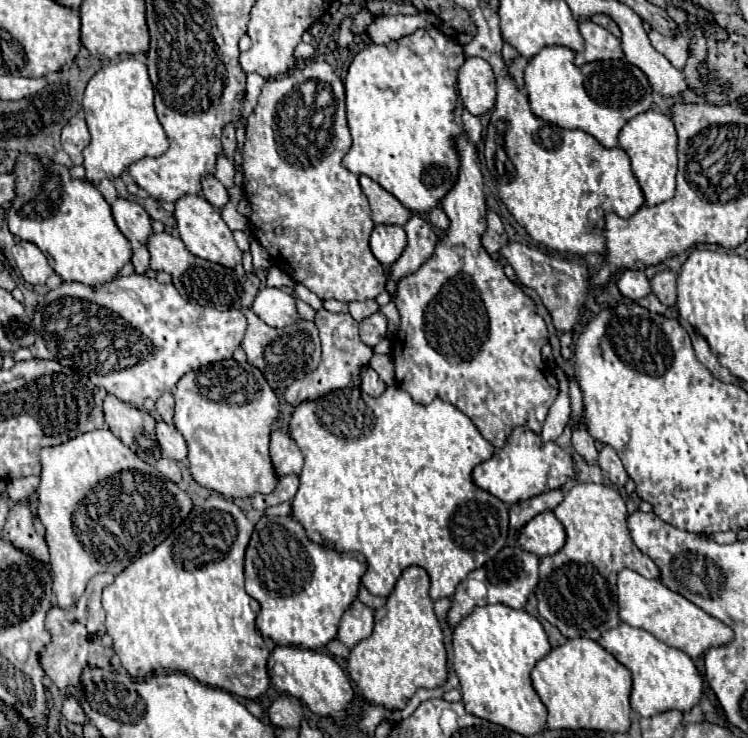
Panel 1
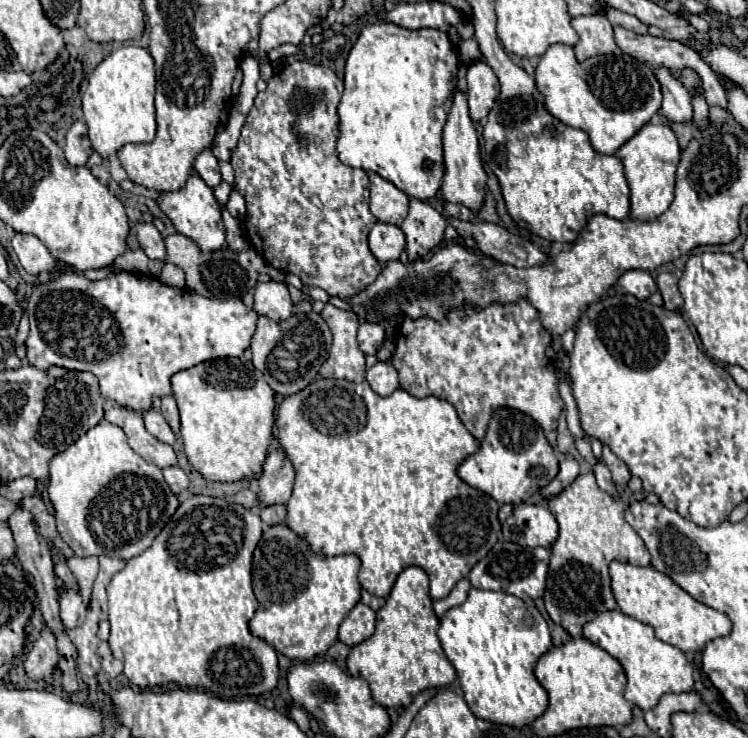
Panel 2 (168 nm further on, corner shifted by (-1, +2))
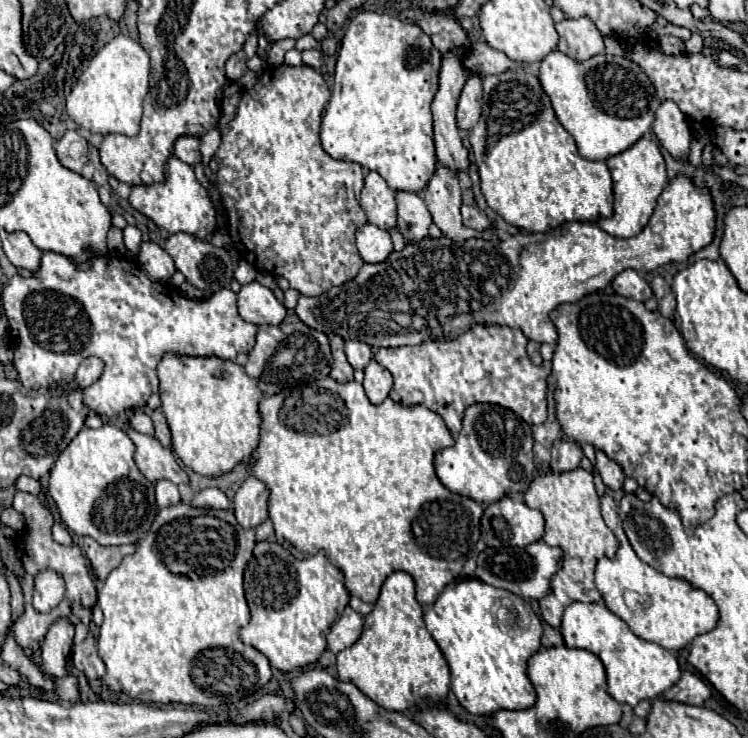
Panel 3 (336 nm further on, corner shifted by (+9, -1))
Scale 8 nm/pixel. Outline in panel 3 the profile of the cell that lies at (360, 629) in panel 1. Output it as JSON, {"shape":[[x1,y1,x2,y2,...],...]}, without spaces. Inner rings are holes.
{"shape":[[348,606,344,614,332,624,332,630,328,634,328,648,334,654,338,654,344,648,350,648,360,638,362,626,364,626,364,618]]}

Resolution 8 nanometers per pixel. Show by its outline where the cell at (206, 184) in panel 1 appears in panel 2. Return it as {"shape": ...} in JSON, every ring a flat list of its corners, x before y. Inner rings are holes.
{"shape":[[202,151,196,161,194,161,194,169,196,173,206,181,206,185,210,189,218,187,222,183,222,177,220,177,220,165,216,161,216,157,210,153,210,151]]}

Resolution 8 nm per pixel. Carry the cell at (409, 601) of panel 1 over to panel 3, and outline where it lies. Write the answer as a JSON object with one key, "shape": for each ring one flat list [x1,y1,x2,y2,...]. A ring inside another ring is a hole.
{"shape":[[392,572,382,586,380,598,364,618,360,640,336,656,337,675,352,682,362,694,386,710,412,710,422,700,440,704,450,690,450,670,436,640,424,626,422,606,414,596,414,580,406,572]]}

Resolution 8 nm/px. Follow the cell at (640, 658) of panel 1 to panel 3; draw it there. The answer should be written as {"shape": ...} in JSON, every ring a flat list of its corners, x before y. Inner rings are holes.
{"shape":[[572,602,562,616,560,632,568,648,584,648,602,660,608,694,620,704,636,706,640,700,652,700,672,688,680,678,680,666,670,650,638,638,628,624,612,614,602,602]]}

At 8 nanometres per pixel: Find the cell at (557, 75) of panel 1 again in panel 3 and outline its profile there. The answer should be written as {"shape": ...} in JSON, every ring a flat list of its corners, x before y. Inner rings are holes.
{"shape":[[554,50,542,60,538,78,542,82,544,92,552,100,552,108,554,108,560,124,574,136,578,154,586,160,608,160,610,156,616,156,616,154,628,150,644,134,650,132,650,128,654,124,654,114,660,106,652,82,640,70,640,66,634,64,628,56,596,54,586,62,578,62,578,60,570,60,566,54]]}

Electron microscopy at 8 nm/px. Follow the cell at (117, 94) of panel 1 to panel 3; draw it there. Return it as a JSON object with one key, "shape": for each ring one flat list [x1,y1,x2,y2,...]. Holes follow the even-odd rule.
{"shape":[[114,36,88,64,82,76,72,86,66,98,66,108,70,118,88,132,106,134,126,134,134,136,140,128,142,100,148,92,150,62,146,50,130,36]]}

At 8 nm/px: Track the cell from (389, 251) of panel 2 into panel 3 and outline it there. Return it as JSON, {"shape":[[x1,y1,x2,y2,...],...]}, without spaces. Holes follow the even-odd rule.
{"shape":[[364,224,356,232,356,246,364,262,382,262,386,256,392,252,392,238,386,230,374,226,374,224]]}

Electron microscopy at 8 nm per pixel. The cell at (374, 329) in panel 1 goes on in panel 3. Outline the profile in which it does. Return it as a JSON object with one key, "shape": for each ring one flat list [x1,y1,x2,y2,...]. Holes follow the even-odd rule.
{"shape":[[348,340,344,344,344,352,348,356,350,366,356,370,364,370,372,360,372,348,368,344,358,342,358,340]]}

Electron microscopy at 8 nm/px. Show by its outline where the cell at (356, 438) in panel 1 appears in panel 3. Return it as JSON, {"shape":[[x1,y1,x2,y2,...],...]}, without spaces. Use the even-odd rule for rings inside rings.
{"shape":[[334,378,314,380,314,382,310,382,302,388,282,390,274,396,264,396,260,400,258,410,260,410,260,418,262,418,260,444,256,448,258,458,256,458,256,452,254,452,254,462,250,464,250,474,256,476,260,482,264,482,266,488,270,490,268,510,270,510,270,520,274,524,276,542,280,546,290,550,292,555,298,559,314,556,316,552,322,550,326,554,326,558,342,572,346,590,352,596,358,596,360,600,370,602,370,604,374,604,378,600,380,586,390,576,392,570,406,570,414,578,416,600,420,604,426,604,426,606,430,606,438,598,438,594,442,592,442,588,450,580,456,580,460,576,468,556,472,554,472,550,476,550,476,542,480,540,478,524,480,524,480,518,482,518,482,506,478,502,474,502,472,498,452,494,448,488,444,488,442,482,438,482,438,476,434,472,434,454,436,454,438,448,446,448,446,446,454,444,454,438,452,438,450,430,446,428,444,420,436,412,428,410,426,406,402,406,402,404,396,404,394,400,390,400,390,398,386,398,380,406,374,406,366,398,360,382,356,382,356,380,336,382]]}

